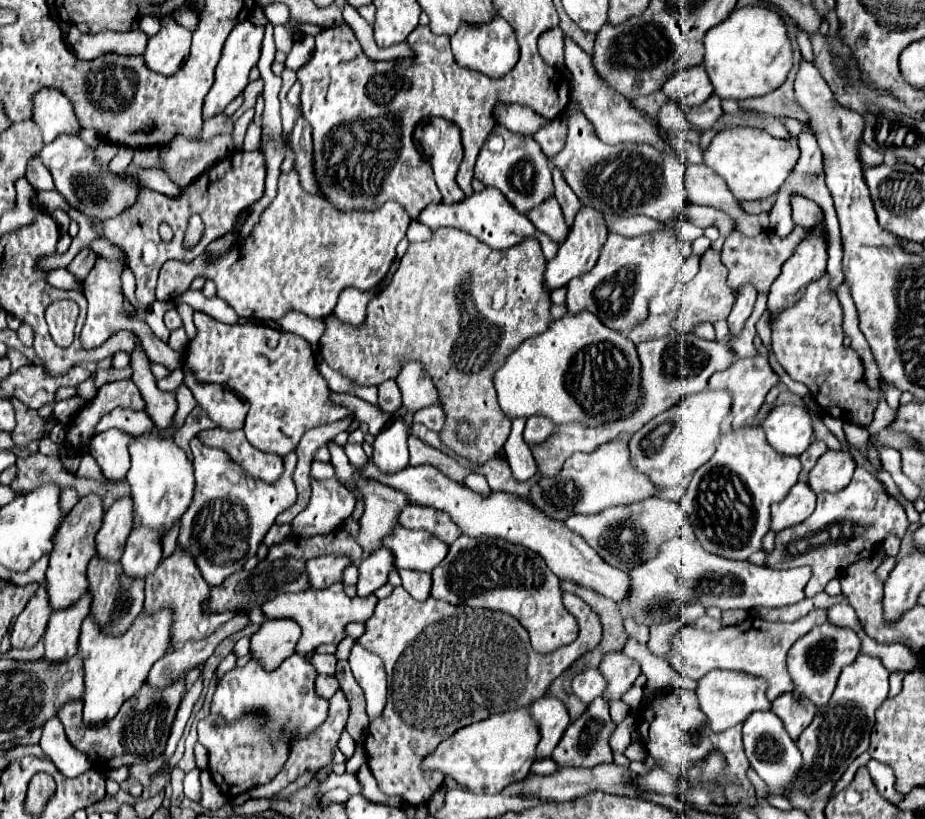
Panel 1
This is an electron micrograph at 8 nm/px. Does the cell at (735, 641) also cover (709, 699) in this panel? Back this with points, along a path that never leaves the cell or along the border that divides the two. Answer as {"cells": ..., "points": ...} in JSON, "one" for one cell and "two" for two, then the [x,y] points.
{"cells":"two","points":[[698,682],[699,678],[705,677],[714,669],[742,672],[765,679],[765,682],[768,684],[767,696],[771,702]]}

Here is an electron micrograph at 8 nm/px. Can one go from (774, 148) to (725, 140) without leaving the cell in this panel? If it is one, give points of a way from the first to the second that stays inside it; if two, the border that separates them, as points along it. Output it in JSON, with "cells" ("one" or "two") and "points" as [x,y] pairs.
{"cells":"one","points":[[749,140]]}

